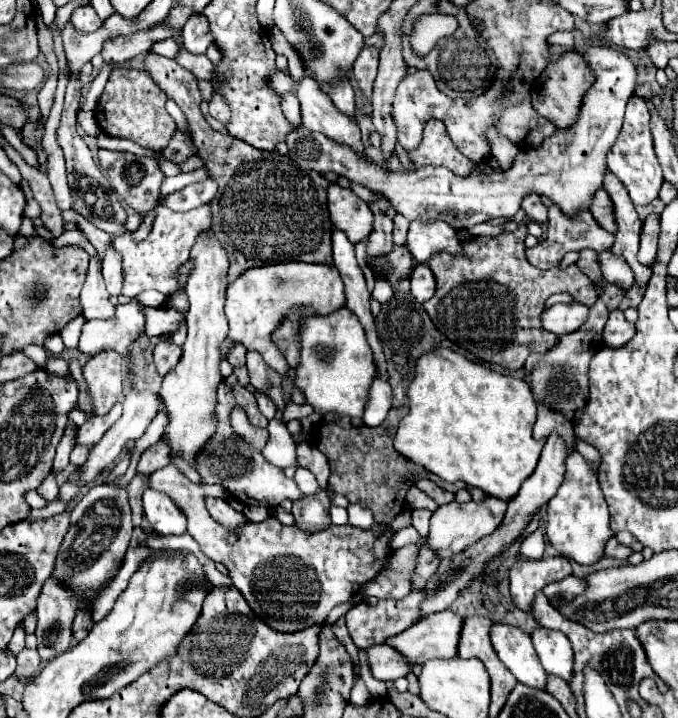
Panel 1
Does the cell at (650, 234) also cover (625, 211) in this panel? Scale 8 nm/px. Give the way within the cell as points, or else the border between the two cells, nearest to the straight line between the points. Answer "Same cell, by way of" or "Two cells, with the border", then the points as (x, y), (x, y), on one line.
Two cells, with the border (644, 222), (644, 225), (642, 226), (642, 233), (640, 236), (640, 247), (637, 253), (637, 257), (643, 265), (646, 265), (647, 267), (651, 268)

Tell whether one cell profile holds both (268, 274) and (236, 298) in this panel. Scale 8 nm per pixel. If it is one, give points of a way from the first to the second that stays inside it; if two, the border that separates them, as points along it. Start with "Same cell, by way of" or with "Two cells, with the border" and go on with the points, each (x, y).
Same cell, by way of (257, 293)

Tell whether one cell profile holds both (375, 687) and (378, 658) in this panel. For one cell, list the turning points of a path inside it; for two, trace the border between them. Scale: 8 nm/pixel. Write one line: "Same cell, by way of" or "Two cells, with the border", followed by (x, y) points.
Two cells, with the border (366, 650), (367, 660), (370, 665), (370, 674), (373, 674), (373, 677), (375, 677), (375, 679), (385, 682)

